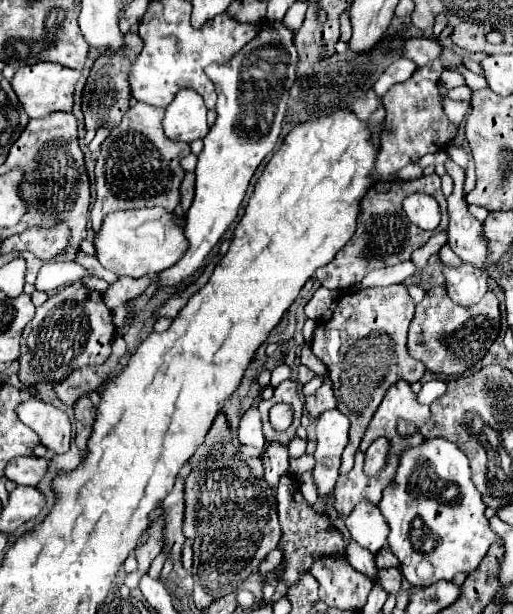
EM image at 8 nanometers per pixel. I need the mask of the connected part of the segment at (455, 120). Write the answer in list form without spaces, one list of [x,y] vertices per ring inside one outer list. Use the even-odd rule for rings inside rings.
[[[443,96],[443,102],[441,102],[441,104],[443,104],[445,116],[449,116],[451,124],[461,124],[463,118],[465,118],[465,114],[467,114],[469,108],[471,108],[469,102],[465,102],[465,100],[451,100],[451,98],[447,98],[447,96]]]

